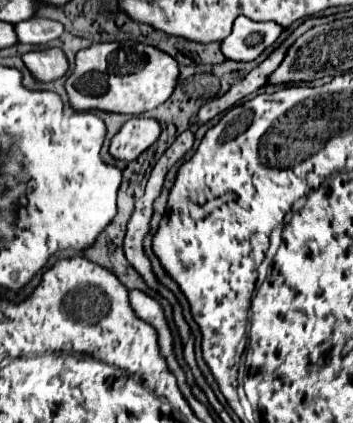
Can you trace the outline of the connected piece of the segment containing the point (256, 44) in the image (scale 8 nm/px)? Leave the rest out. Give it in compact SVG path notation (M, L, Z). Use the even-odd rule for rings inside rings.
M237 17L229 37L221 41L221 53L229 61L253 61L281 35L277 23L251 23L247 17Z

